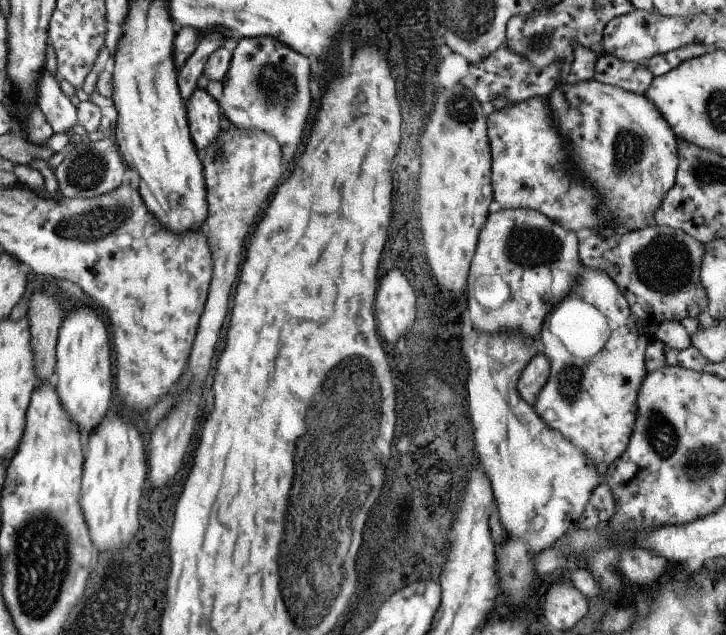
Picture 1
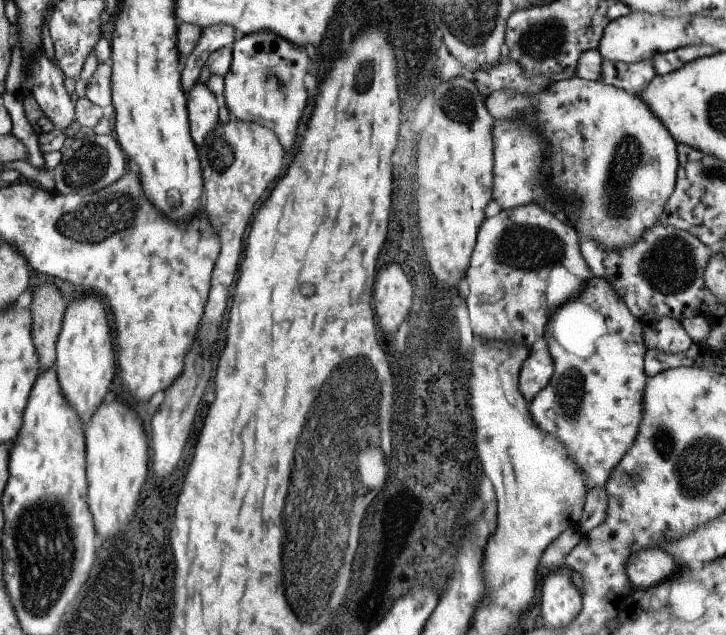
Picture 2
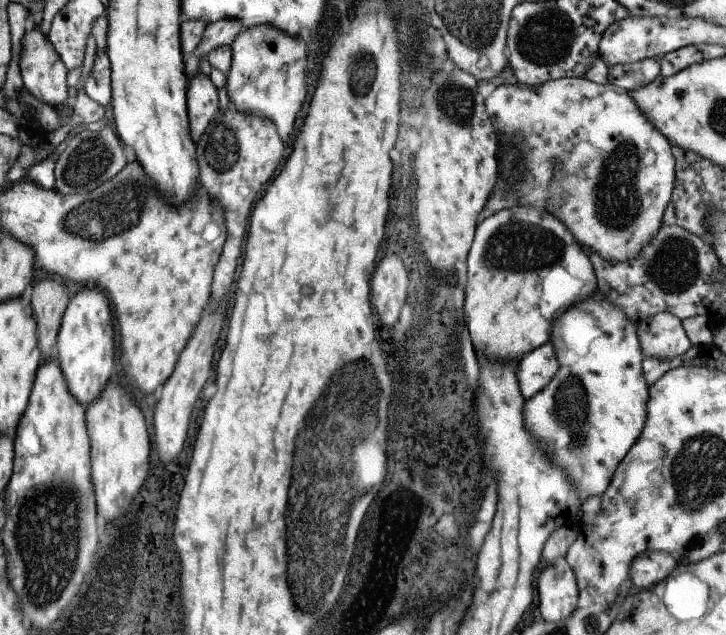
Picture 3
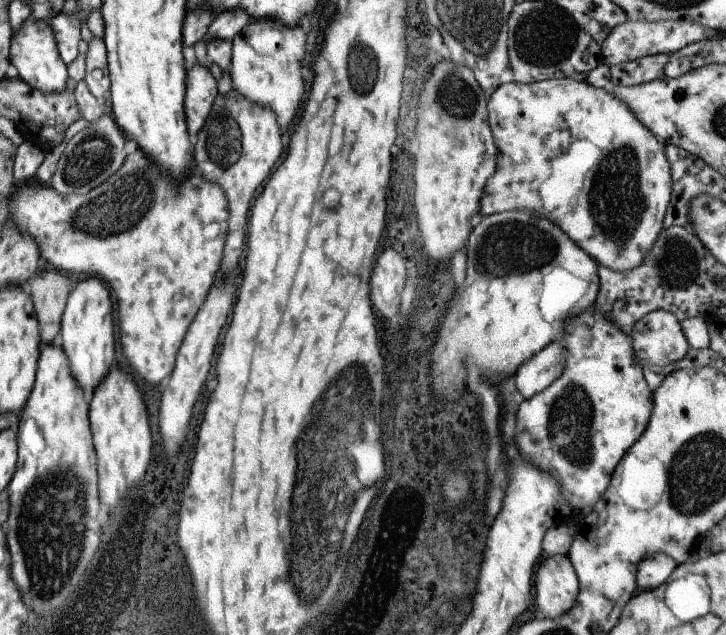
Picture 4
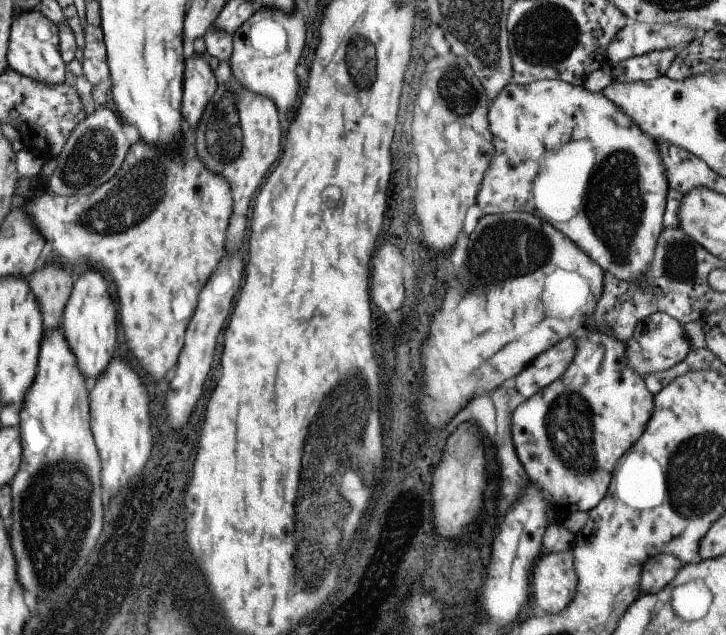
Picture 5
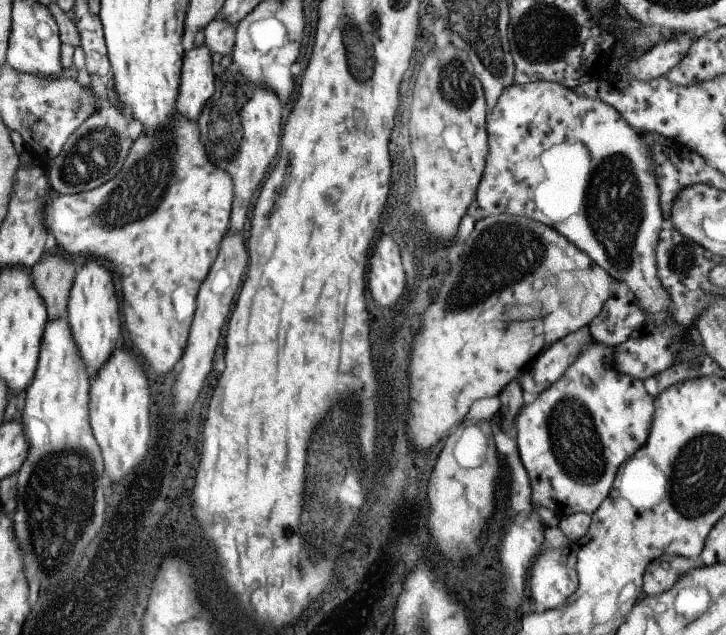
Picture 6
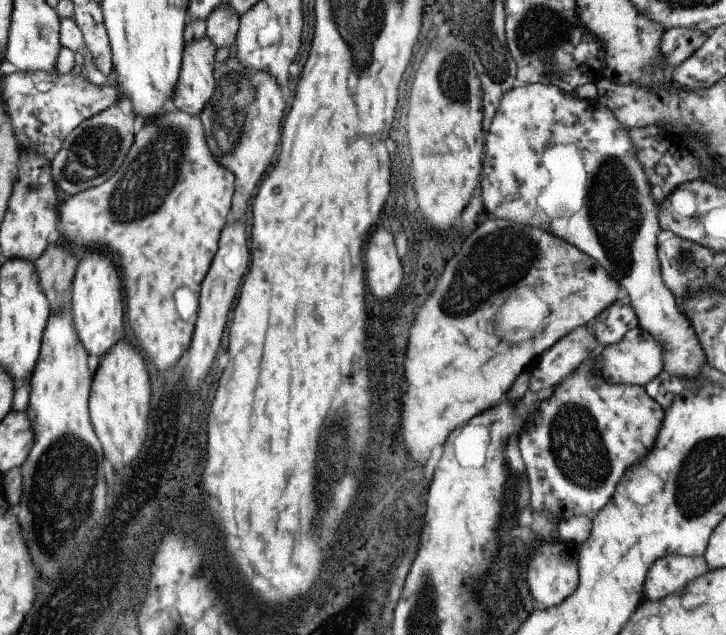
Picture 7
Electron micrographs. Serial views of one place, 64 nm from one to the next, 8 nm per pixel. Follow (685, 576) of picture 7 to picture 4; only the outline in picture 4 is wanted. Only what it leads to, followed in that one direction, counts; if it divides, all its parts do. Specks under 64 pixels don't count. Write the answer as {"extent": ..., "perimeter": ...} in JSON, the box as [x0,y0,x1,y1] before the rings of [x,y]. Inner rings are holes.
{"extent":[635,553,677,591],"perimeter":[[[655,553],[651,558],[639,560],[635,572],[637,591],[655,590],[669,579],[675,568],[677,568],[675,560],[665,553]]]}

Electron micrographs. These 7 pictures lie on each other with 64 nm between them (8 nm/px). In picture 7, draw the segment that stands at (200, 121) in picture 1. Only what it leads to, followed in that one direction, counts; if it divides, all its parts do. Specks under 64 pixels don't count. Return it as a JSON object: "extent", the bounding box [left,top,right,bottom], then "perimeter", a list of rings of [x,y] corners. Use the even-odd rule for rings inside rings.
{"extent":[169,36,215,116],"perimeter":[[[207,36],[191,38],[182,52],[181,68],[169,106],[191,116],[198,116],[215,90],[211,75],[215,63],[215,46]]]}

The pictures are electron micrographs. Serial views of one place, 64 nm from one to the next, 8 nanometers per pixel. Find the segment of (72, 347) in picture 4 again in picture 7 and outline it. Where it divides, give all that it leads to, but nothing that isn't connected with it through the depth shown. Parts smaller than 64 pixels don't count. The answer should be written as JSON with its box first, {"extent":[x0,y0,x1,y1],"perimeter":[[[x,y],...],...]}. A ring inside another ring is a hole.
{"extent":[68,252,123,365],"perimeter":[[[88,252],[76,264],[68,293],[77,338],[87,352],[92,365],[123,336],[123,304],[119,294],[119,278],[107,260],[107,254]]]}

